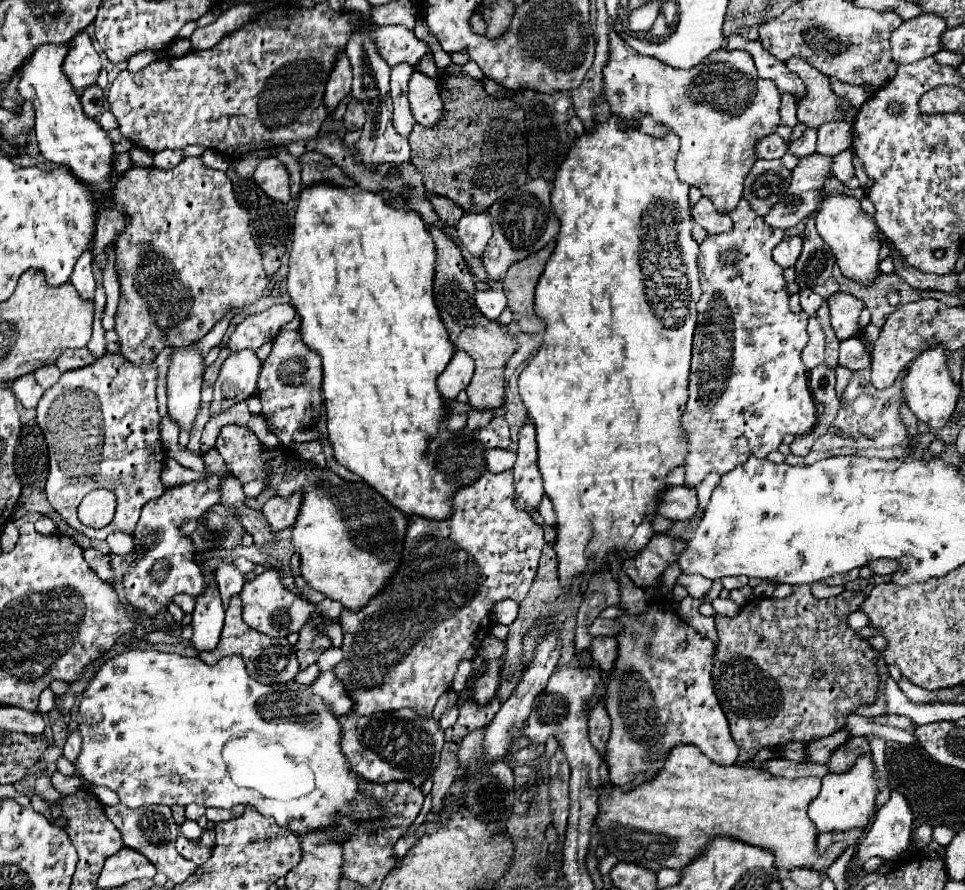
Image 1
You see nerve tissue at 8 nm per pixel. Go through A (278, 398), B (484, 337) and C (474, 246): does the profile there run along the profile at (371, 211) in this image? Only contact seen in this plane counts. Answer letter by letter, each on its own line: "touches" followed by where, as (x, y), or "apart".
A: touches (321, 367)
B: touches (433, 291)
C: apart

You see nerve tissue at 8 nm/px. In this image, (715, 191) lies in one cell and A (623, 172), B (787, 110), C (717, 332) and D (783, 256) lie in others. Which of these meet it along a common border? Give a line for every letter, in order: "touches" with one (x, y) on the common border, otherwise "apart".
A: touches (658, 135)
B: touches (779, 109)
C: touches (736, 206)
D: apart

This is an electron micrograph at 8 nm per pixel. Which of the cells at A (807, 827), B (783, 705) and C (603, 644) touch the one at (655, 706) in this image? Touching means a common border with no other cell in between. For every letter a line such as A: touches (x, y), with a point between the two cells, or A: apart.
A: touches (664, 760)
B: touches (721, 707)
C: touches (616, 655)

